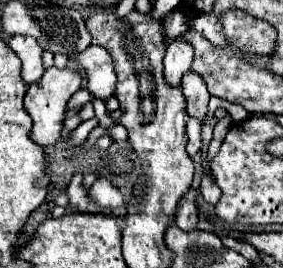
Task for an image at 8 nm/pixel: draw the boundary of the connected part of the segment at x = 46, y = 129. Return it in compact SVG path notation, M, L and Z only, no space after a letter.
M48 67L42 75L42 79L38 83L30 83L28 85L28 91L26 91L26 97L24 97L24 107L28 111L28 115L32 117L34 121L34 127L32 127L32 133L30 137L42 145L42 147L48 147L48 145L54 145L60 137L60 131L62 131L62 121L64 121L64 113L66 113L66 101L82 87L82 75L76 71L76 69L56 69L56 67Z

